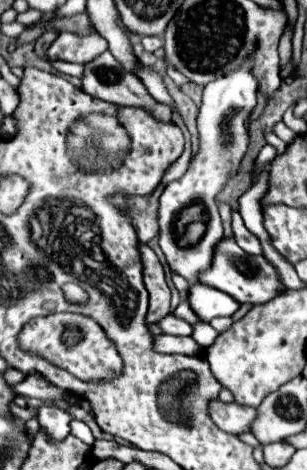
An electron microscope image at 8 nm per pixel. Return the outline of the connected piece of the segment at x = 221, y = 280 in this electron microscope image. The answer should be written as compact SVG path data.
M223 238L217 248L215 248L215 260L211 260L211 268L207 268L207 272L199 272L199 282L207 284L211 288L217 288L225 294L229 294L231 298L235 298L239 304L249 302L249 304L263 304L269 302L271 298L275 298L277 294L285 292L285 286L279 282L273 266L263 258L263 256L251 256L247 252L243 252L235 238Z

